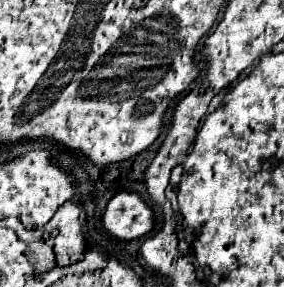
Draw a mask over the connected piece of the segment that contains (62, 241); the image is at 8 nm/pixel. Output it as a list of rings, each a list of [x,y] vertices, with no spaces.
[[[58,234],[53,239],[53,249],[58,266],[63,267],[69,263],[75,263],[81,259],[81,253],[85,249],[85,237],[83,235]]]

